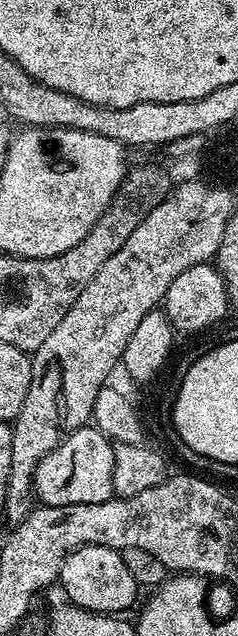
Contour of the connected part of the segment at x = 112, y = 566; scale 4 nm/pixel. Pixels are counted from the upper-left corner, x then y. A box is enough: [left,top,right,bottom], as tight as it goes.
[60,544,140,614]

